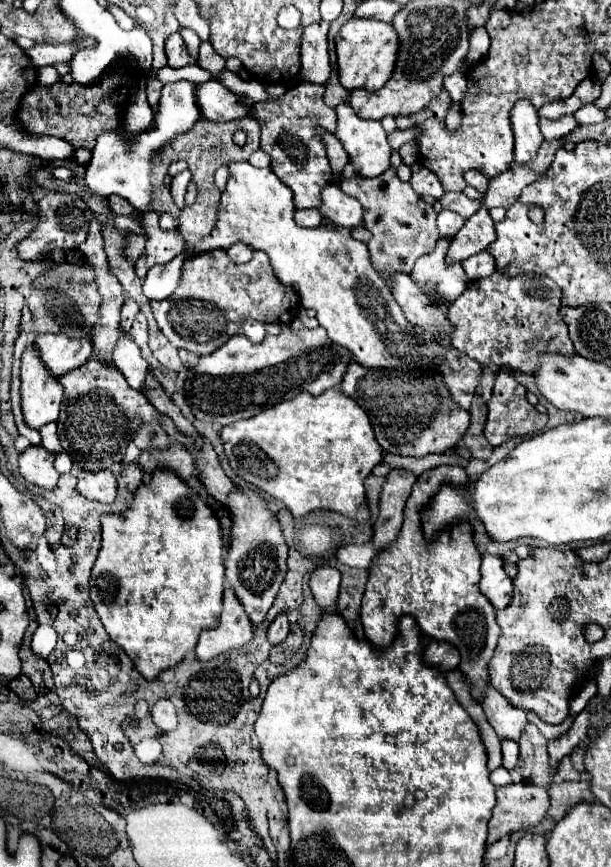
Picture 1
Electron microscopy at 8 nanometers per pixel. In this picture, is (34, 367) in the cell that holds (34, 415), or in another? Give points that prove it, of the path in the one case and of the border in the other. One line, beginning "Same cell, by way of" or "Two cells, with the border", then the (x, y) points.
Same cell, by way of (38, 391)

